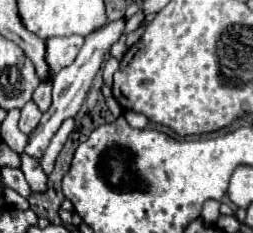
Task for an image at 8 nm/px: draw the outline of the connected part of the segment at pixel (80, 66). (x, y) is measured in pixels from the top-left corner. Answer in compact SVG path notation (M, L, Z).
M121 17L121 19L117 19L117 21L107 23L103 29L99 29L99 31L87 35L87 37L85 37L85 45L81 47L77 59L75 59L69 67L61 69L59 75L55 75L55 79L53 79L53 105L49 107L47 113L43 113L39 125L29 133L29 143L27 143L27 147L25 147L25 153L27 153L29 157L41 159L41 155L45 153L45 149L47 149L47 145L49 145L49 139L55 135L55 131L61 127L61 123L63 123L67 117L75 117L75 115L77 115L77 111L81 109L81 105L83 105L83 101L85 101L85 97L87 97L87 91L89 91L89 87L91 87L93 77L95 77L97 71L101 69L101 63L103 63L105 55L111 51L113 43L121 37L121 33L123 33L123 29L125 29L125 23L127 23L127 19Z

